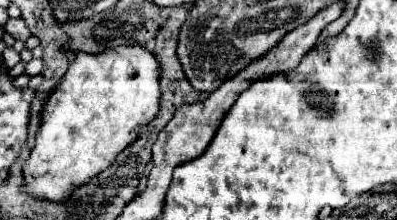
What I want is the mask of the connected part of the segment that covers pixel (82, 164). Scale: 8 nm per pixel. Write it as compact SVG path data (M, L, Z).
M141 46L117 48L99 56L77 54L67 74L47 98L41 112L41 126L35 136L35 148L23 164L23 190L27 196L49 202L63 202L69 194L109 168L117 154L125 150L141 134L141 126L149 124L159 112L159 62Z

